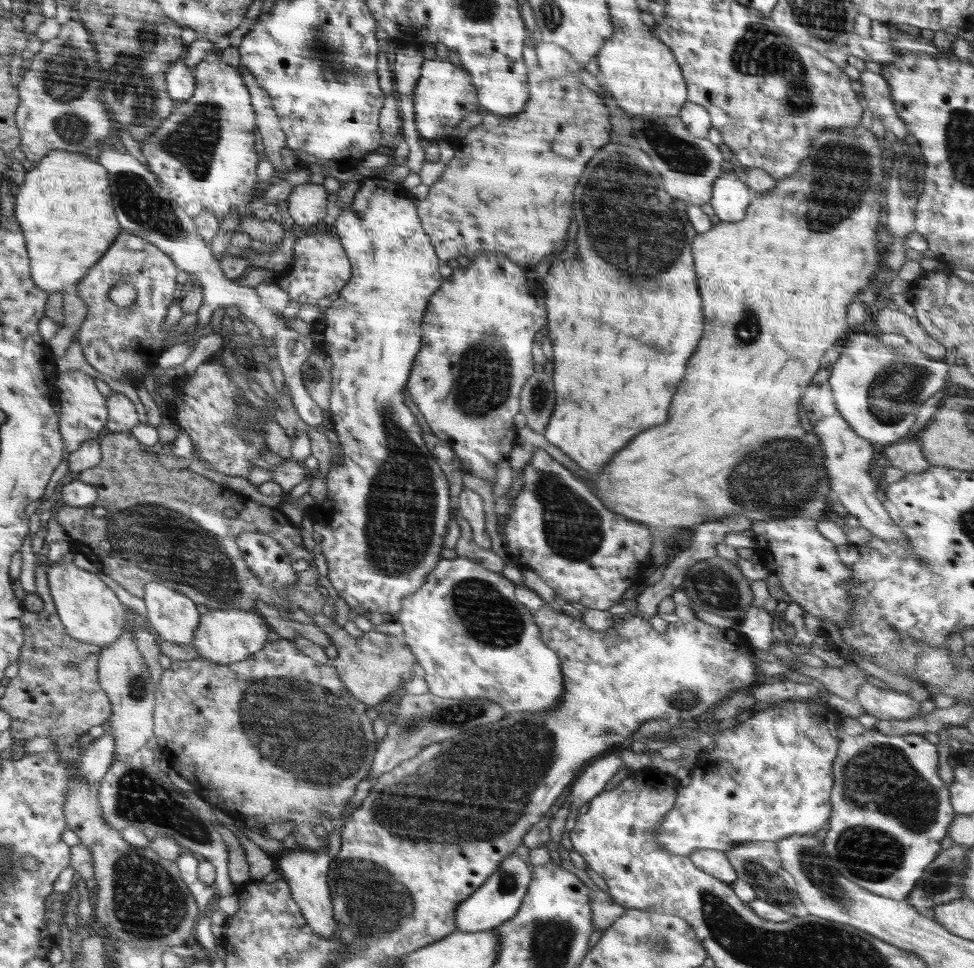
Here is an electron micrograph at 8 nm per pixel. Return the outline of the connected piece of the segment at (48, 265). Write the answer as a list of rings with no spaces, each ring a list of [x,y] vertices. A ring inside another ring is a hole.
[[[54,151],[49,156],[42,158],[42,161],[34,168],[26,172],[24,182],[19,185],[17,194],[17,203],[14,207],[14,216],[18,222],[22,222],[22,230],[26,230],[25,242],[30,242],[30,256],[34,258],[34,282],[38,282],[38,286],[42,286],[42,290],[46,290],[48,294],[55,292],[68,292],[73,290],[74,286],[85,278],[91,266],[97,264],[105,253],[108,252],[109,246],[113,244],[118,236],[124,232],[117,221],[117,216],[113,207],[112,197],[108,190],[109,180],[105,166],[97,162],[93,162],[80,153],[68,153],[65,151]]]

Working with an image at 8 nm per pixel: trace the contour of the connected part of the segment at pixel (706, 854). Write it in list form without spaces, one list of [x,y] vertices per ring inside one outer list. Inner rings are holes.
[[[696,849],[688,856],[700,870],[718,880],[732,883],[738,878],[734,867],[728,862],[725,853],[722,851]]]

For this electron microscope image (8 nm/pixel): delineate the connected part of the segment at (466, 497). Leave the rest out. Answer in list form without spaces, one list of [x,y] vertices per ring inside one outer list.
[[[464,486],[459,495],[459,511],[462,517],[470,524],[474,542],[485,549],[491,548],[490,537],[485,531],[485,513],[483,499],[470,488]]]

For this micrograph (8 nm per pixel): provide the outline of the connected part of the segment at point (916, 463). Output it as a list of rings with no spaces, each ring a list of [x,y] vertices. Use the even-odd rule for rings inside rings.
[[[918,440],[912,442],[896,442],[884,447],[887,464],[903,470],[905,473],[921,473],[932,467],[922,452]]]

